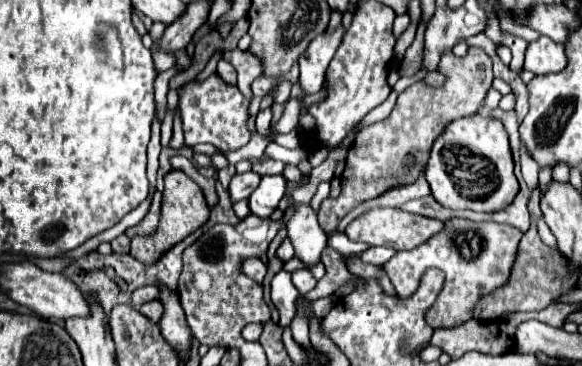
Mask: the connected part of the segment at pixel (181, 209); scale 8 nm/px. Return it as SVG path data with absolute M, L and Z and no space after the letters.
M172 171L166 175L162 217L160 217L158 231L152 237L134 237L130 255L134 255L138 261L144 261L144 265L154 265L154 261L158 261L158 257L162 257L162 253L166 253L166 249L172 249L174 245L178 245L178 241L186 239L196 229L200 229L208 221L208 217L210 217L210 207L202 195L202 189L198 187L198 183L194 183L182 171Z

